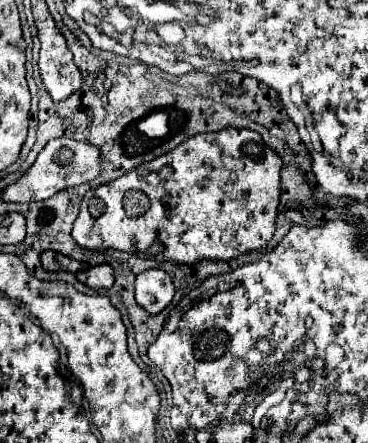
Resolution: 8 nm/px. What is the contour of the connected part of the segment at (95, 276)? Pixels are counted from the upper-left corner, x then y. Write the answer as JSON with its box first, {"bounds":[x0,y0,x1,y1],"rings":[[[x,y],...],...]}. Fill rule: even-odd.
{"bounds":[84,264,114,290],"rings":[[[100,264],[100,266],[88,268],[84,284],[90,286],[90,288],[96,288],[96,290],[100,290],[100,288],[108,290],[108,288],[112,288],[112,284],[114,284],[112,266],[110,264]]]}

